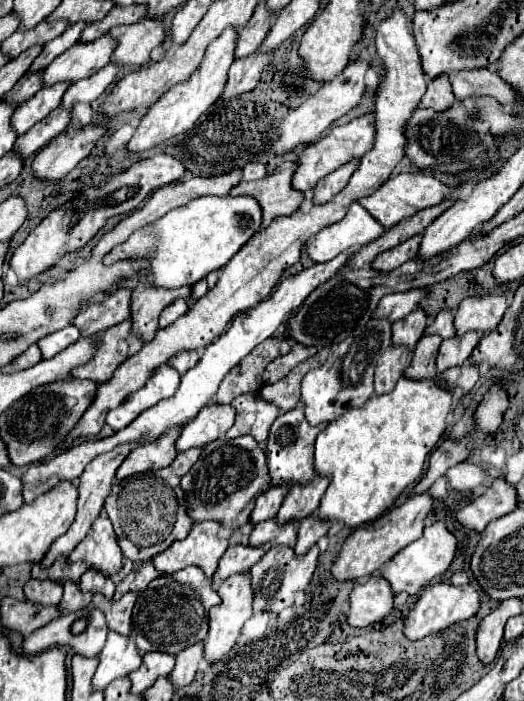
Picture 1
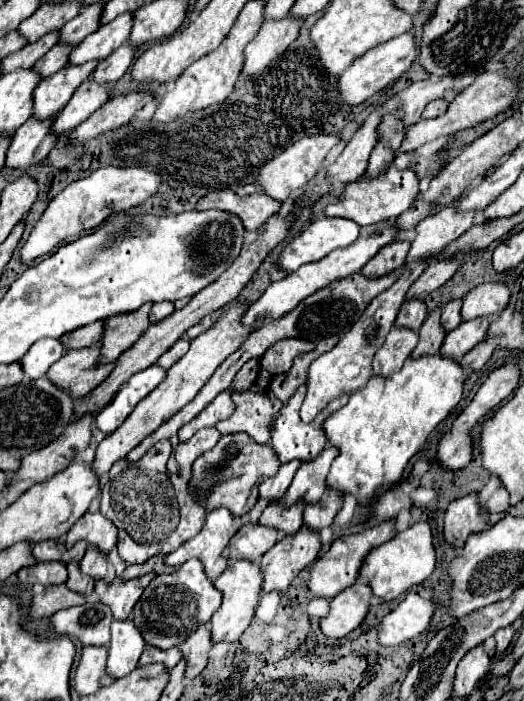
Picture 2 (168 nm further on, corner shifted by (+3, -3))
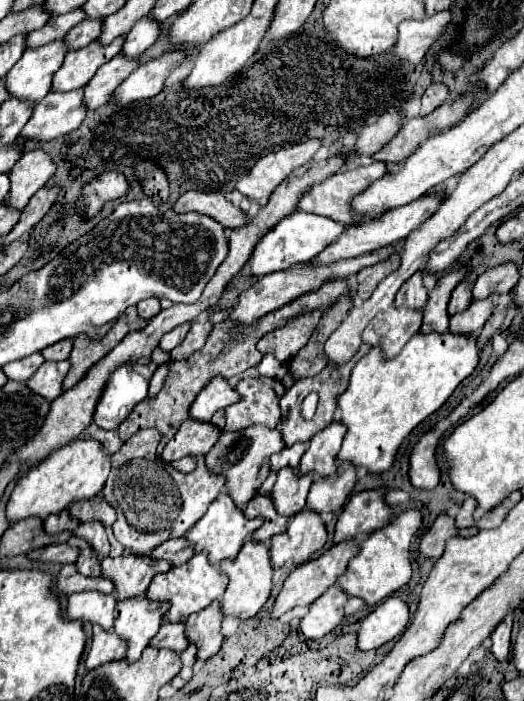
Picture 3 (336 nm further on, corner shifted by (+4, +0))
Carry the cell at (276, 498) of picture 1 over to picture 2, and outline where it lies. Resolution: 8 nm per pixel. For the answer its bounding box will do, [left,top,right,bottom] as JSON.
[259,461,301,501]

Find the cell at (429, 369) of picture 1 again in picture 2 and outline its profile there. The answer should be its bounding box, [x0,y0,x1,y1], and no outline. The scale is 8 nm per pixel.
[411,307,445,357]

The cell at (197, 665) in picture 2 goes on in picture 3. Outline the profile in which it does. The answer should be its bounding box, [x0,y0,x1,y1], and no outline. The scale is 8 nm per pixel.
[186,602,222,662]

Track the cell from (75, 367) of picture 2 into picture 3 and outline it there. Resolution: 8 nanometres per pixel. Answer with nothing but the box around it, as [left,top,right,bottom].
[28,360,70,400]

